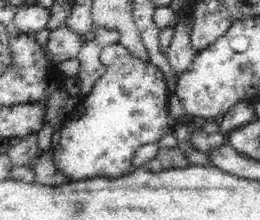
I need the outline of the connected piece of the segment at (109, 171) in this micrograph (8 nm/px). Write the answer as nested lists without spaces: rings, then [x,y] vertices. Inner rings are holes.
[[[119,42],[103,48],[100,62],[106,67],[105,73],[99,77],[91,93],[79,101],[79,105],[72,109],[71,114],[65,116],[52,148],[54,167],[65,175],[69,182],[94,177],[117,178],[131,174],[135,169],[132,167],[132,161],[136,151],[145,144],[158,143],[159,139],[165,137],[173,128],[168,108],[168,99],[172,92],[168,71],[161,70],[150,60],[143,62]]]

